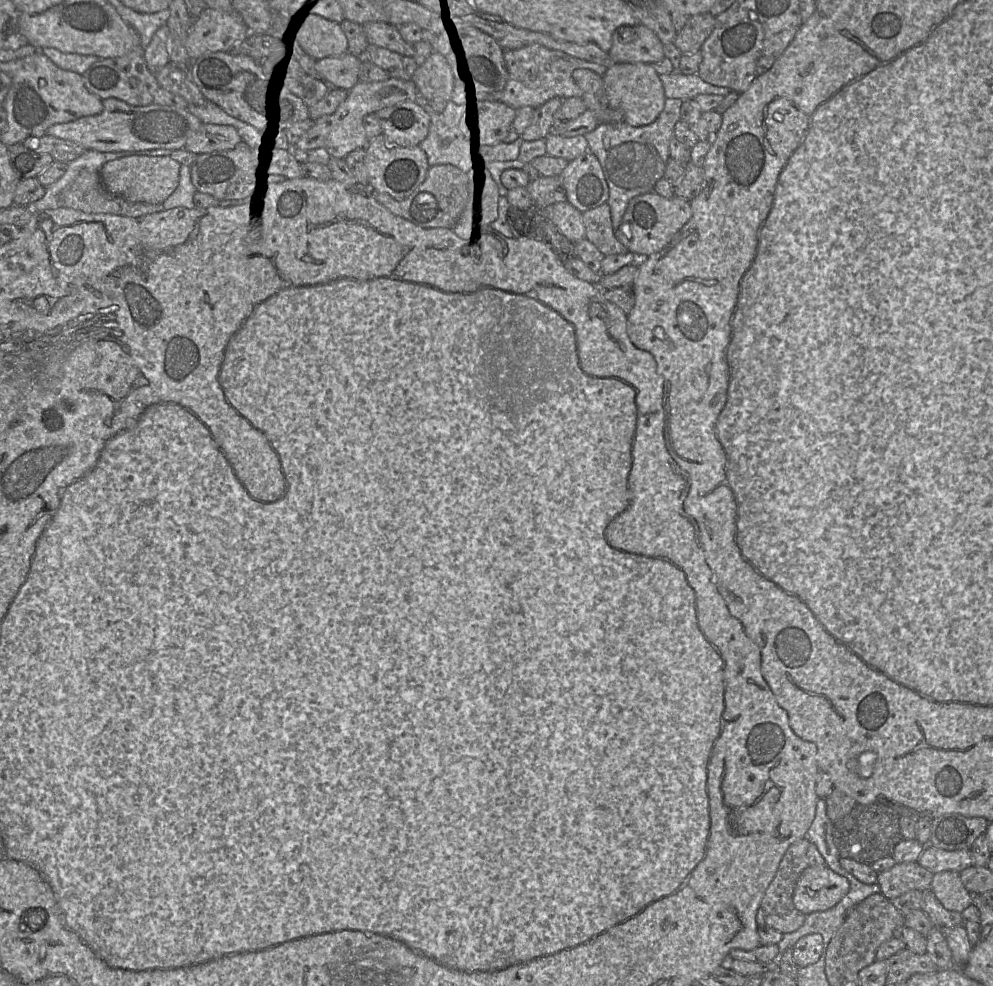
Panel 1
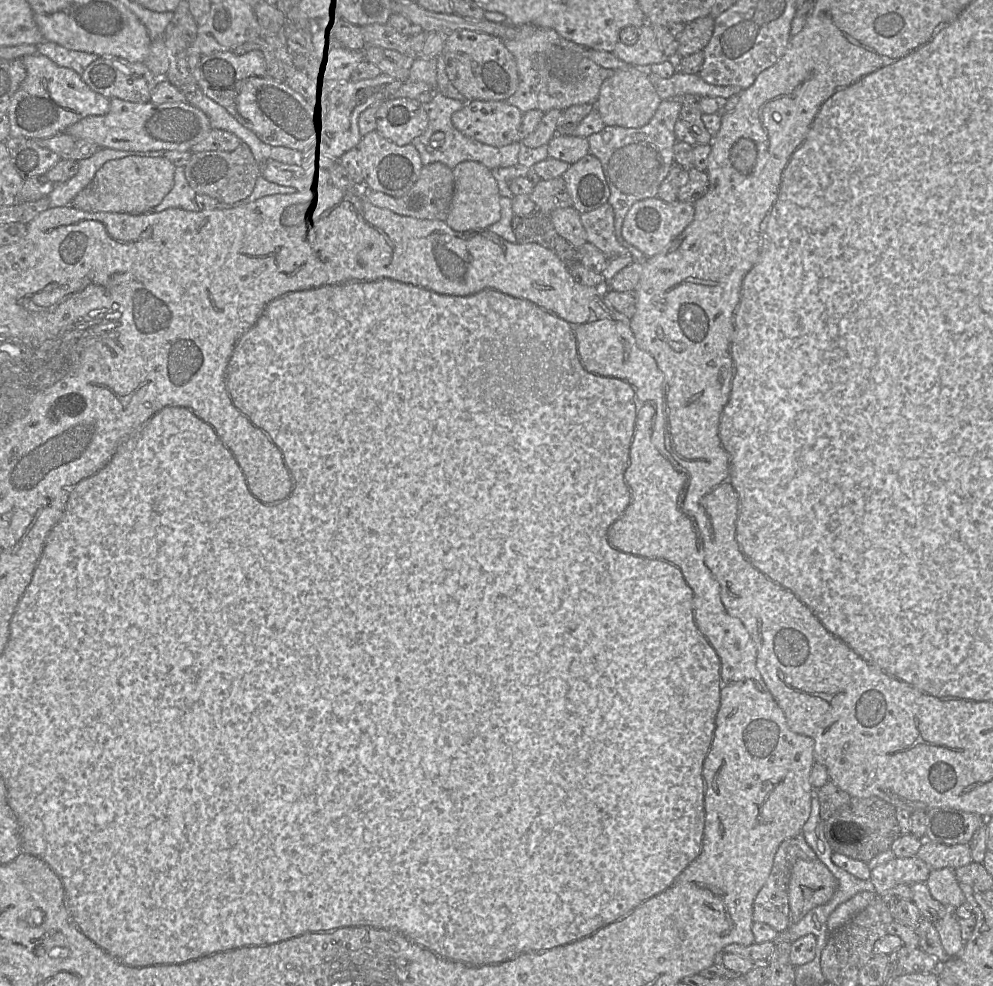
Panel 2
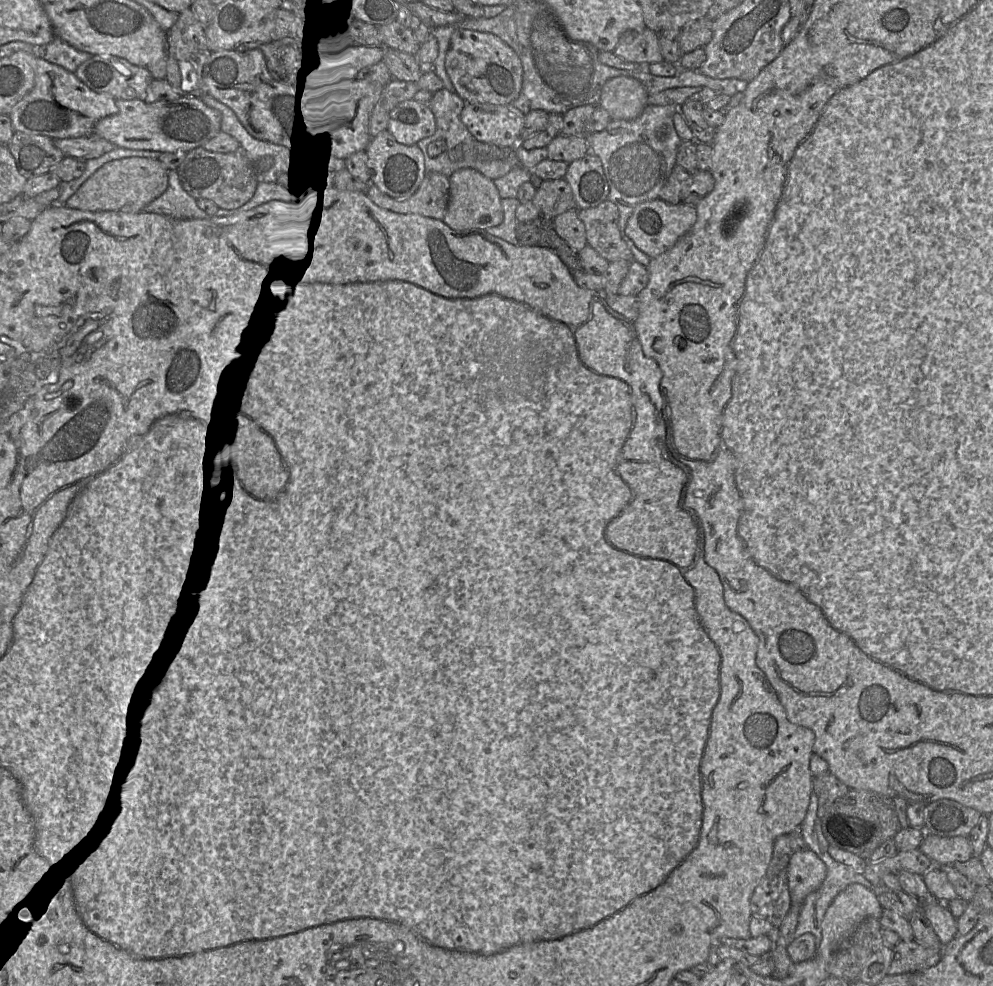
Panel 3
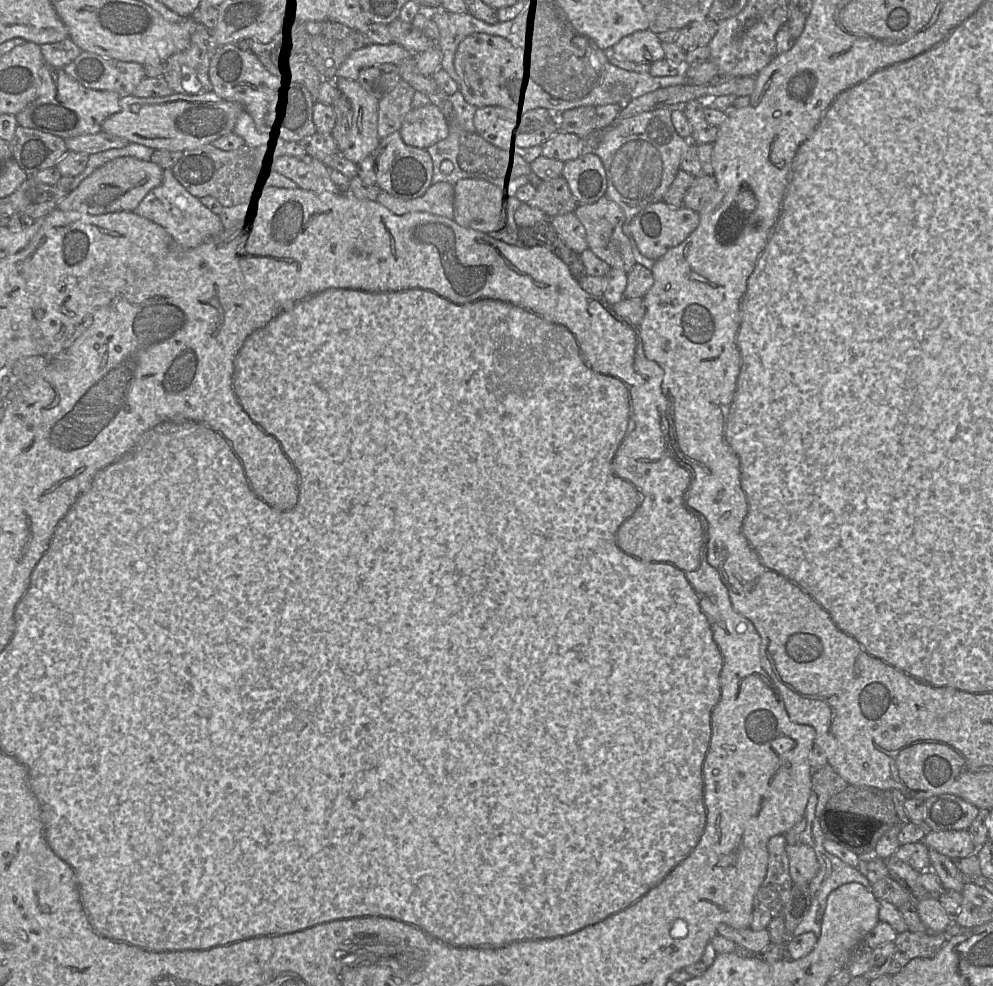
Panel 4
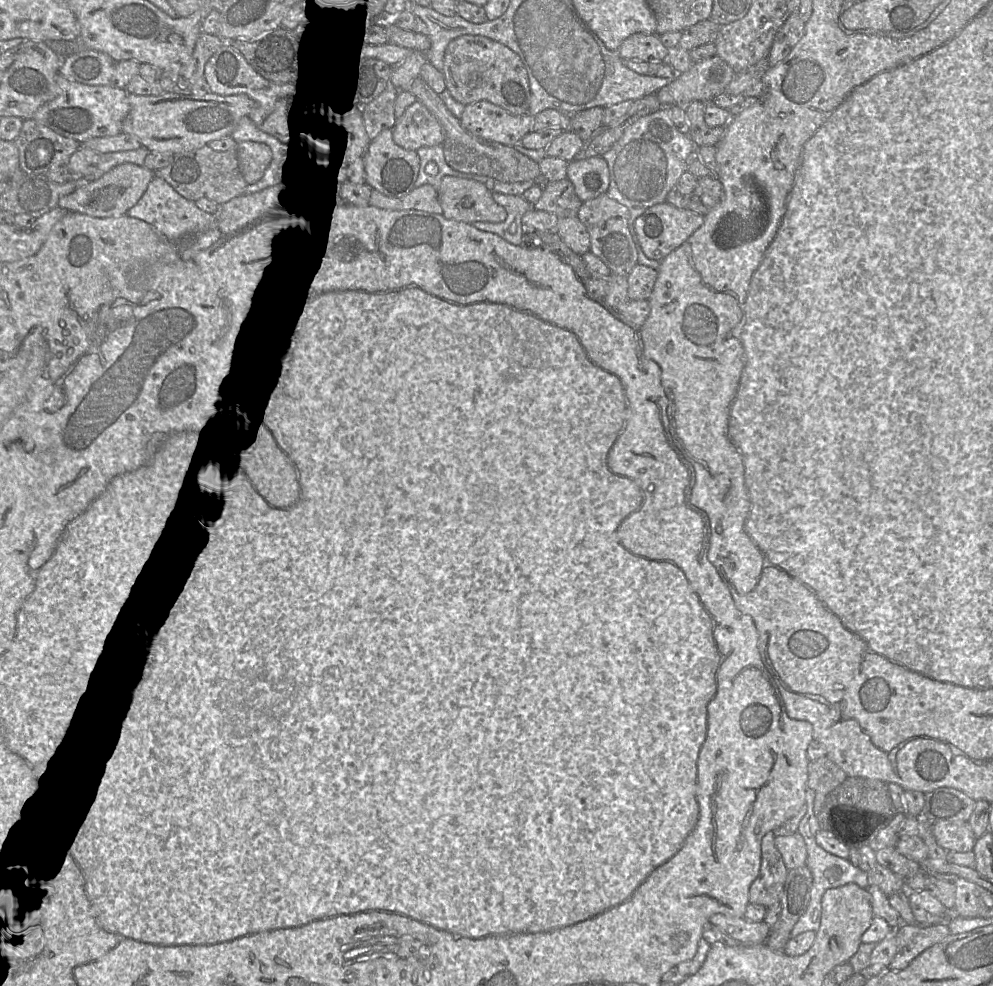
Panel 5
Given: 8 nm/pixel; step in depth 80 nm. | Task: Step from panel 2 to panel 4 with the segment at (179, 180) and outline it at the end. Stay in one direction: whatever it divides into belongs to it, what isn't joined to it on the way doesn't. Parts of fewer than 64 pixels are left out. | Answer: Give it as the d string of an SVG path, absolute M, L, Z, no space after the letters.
M171 169L163 171L163 182L152 189L133 213L162 226L180 246L195 248L225 229L221 217L209 210L197 197L191 195L174 177Z

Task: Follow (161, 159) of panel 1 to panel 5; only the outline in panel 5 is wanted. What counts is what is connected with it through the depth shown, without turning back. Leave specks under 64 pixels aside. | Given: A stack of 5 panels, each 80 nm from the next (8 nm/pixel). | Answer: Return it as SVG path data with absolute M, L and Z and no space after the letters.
M124 163L114 167L97 180L90 181L73 193L61 197L58 201L58 207L68 212L78 212L98 218L127 215L128 210L135 206L144 195L154 177L155 172L144 166Z

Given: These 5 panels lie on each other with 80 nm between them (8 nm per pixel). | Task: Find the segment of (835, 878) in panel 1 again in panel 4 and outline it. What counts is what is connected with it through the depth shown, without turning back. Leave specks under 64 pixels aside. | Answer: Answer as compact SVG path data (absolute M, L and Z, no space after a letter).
M804 842L786 845L791 880L797 885L809 885L819 871L814 850Z

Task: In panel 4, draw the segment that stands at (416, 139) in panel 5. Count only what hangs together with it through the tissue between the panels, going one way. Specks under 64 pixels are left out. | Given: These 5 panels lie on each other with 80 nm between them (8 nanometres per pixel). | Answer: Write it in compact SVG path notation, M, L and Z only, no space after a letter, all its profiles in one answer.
M430 103L412 108L405 116L399 133L407 145L427 149L448 137L449 122L443 112Z

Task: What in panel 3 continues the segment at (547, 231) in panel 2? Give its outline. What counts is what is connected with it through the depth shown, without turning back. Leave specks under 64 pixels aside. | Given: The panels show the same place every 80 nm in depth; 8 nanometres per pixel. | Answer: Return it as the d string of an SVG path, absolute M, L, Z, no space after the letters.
M539 213L532 220L517 221L515 227L519 244L545 247L552 250L573 273L582 270L578 253L555 230L553 218Z

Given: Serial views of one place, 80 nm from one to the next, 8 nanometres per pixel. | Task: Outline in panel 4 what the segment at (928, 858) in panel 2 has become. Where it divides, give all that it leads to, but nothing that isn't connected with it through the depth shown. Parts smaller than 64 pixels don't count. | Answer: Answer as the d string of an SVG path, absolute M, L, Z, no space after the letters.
M968 830L926 831L922 842L929 850L935 850L950 859L965 858L976 853Z

